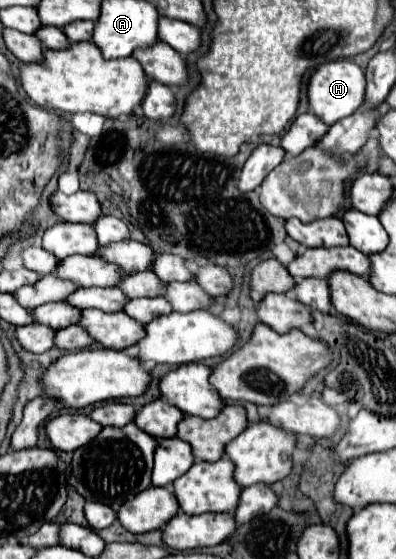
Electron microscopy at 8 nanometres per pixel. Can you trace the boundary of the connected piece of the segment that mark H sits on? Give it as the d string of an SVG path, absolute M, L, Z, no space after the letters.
M338 59L338 61L330 61L320 65L308 79L306 85L306 93L308 93L308 103L310 103L310 111L320 117L326 125L334 125L336 121L352 115L364 101L364 73L362 69L350 61L350 59Z

